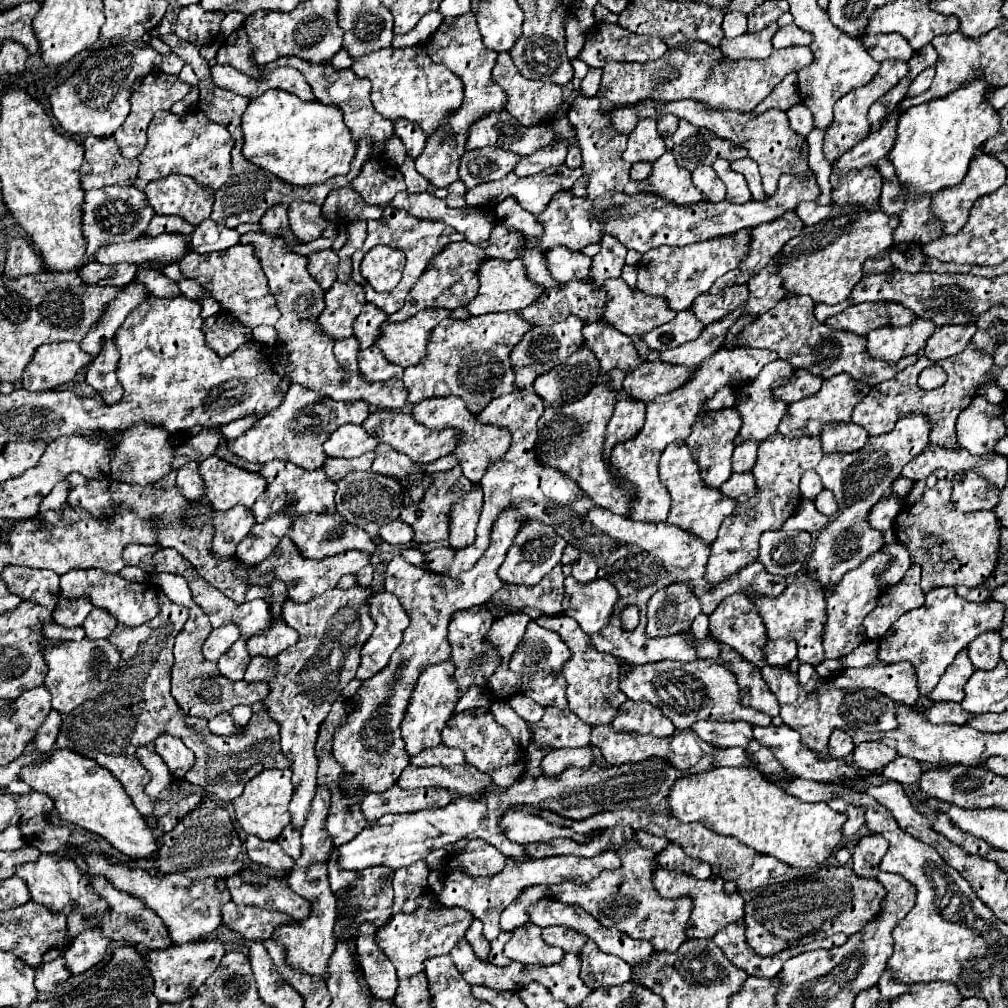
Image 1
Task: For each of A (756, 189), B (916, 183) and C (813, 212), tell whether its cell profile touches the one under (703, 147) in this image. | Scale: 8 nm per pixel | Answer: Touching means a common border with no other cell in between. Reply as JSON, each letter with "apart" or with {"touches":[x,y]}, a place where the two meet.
{"A":{"touches":[738,159]},"B":"apart","C":"apart"}

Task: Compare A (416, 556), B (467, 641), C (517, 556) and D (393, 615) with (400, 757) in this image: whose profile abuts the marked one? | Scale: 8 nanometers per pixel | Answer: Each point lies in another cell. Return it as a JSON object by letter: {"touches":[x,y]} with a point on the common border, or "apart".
{"A":{"touches":[412,564]},"B":{"touches":[449,624]},"C":{"touches":[505,556]},"D":{"touches":[402,633]}}

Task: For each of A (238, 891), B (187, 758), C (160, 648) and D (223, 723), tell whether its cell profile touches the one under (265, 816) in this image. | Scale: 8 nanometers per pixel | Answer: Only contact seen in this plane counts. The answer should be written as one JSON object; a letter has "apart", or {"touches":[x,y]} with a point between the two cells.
{"A":"apart","B":"apart","C":{"touches":[255,775]},"D":"apart"}

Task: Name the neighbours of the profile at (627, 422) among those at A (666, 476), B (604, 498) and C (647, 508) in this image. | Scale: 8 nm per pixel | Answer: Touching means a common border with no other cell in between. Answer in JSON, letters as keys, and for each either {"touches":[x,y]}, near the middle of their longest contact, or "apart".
{"A":"apart","B":{"touches":[607,424]},"C":{"touches":[630,437]}}

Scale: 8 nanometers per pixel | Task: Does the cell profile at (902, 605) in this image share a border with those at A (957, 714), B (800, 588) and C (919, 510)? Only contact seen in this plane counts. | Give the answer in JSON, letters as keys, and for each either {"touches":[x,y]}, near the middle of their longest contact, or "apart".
{"A":"apart","B":"apart","C":{"touches":[920,576]}}

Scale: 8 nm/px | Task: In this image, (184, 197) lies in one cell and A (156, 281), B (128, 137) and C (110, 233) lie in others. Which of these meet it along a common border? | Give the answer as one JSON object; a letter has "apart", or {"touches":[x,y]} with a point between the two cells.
{"A":"apart","B":"apart","C":{"touches":[148,201]}}

